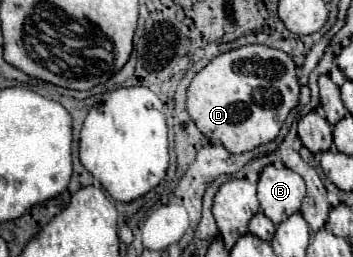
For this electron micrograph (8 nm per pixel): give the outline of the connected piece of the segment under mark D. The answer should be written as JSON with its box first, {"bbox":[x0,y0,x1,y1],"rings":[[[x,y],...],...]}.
{"bbox":[187,45,299,153],"rings":[[[245,45],[227,53],[217,55],[205,69],[201,69],[187,89],[187,113],[195,121],[197,129],[211,141],[221,141],[221,145],[231,153],[245,153],[263,143],[277,139],[287,115],[299,105],[299,79],[293,59],[279,49],[267,45]]]}

